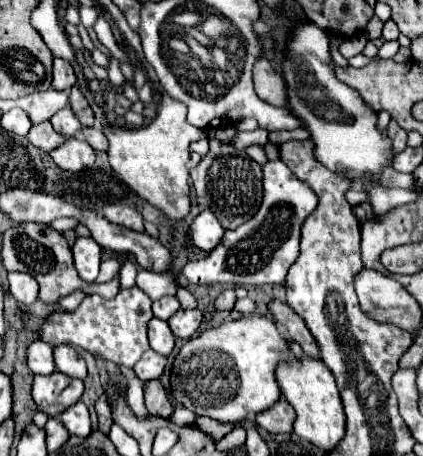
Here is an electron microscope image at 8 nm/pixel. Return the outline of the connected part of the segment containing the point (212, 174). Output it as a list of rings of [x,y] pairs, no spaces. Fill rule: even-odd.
[[[217,139],[209,141],[209,153],[197,167],[191,169],[191,179],[197,193],[197,203],[211,209],[223,229],[237,229],[241,223],[249,221],[261,205],[261,165],[249,159],[245,151],[237,151],[233,145]]]

